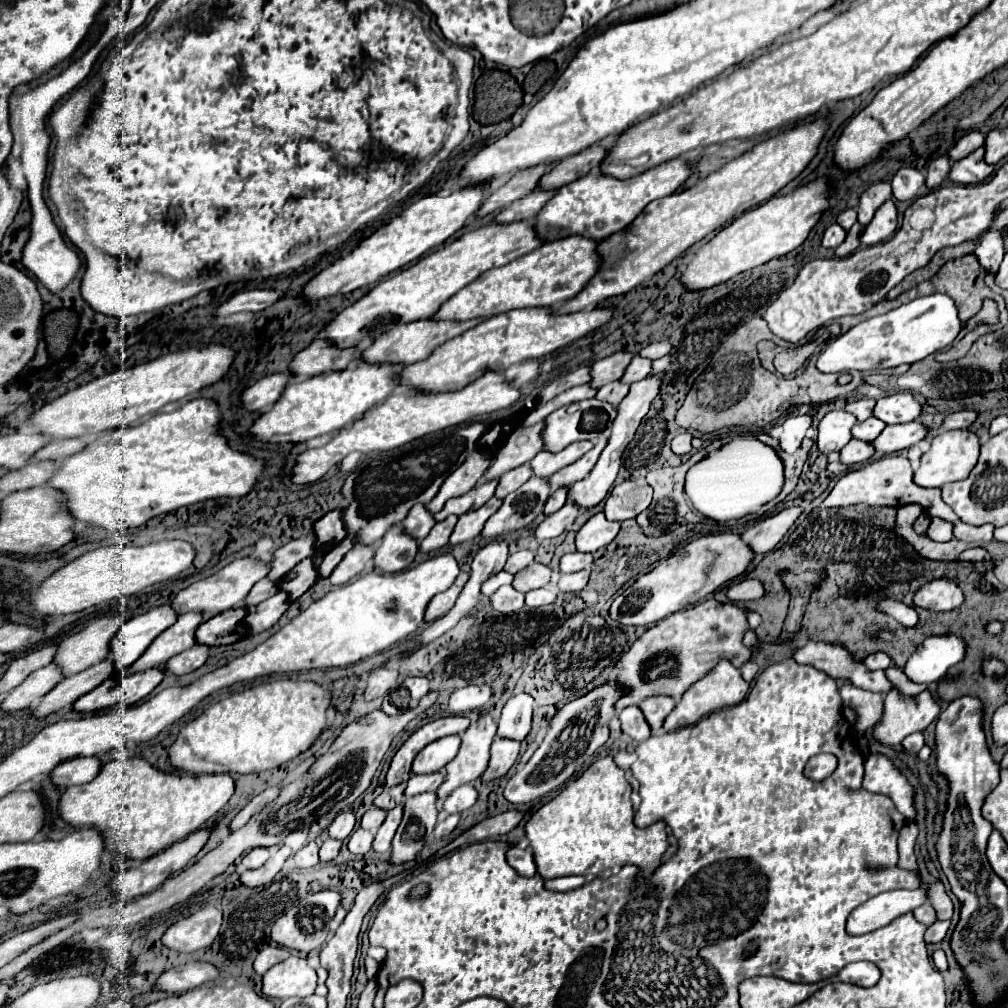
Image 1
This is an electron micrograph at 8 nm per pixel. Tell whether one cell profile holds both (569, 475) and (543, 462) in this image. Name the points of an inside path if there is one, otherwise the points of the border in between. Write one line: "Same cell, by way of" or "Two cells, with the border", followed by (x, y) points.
Two cells, with the border (548, 479), (558, 470), (564, 469), (566, 466), (576, 462), (576, 460), (584, 457), (584, 454), (587, 454), (593, 446)

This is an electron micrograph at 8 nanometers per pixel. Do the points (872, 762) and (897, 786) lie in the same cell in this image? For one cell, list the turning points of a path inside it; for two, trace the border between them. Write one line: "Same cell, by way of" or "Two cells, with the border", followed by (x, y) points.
Same cell, by way of (868, 771), (896, 784)

